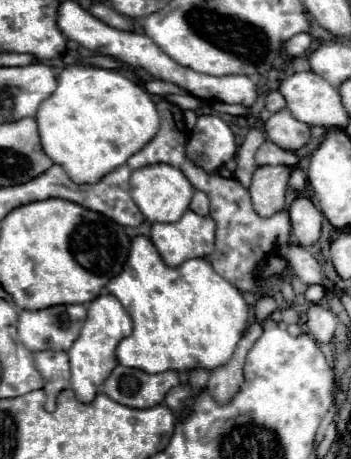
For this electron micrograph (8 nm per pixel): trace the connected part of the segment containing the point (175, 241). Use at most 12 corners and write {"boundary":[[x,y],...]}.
{"boundary":[[186,210],[154,222],[150,240],[168,266],[214,250],[216,224]]}

